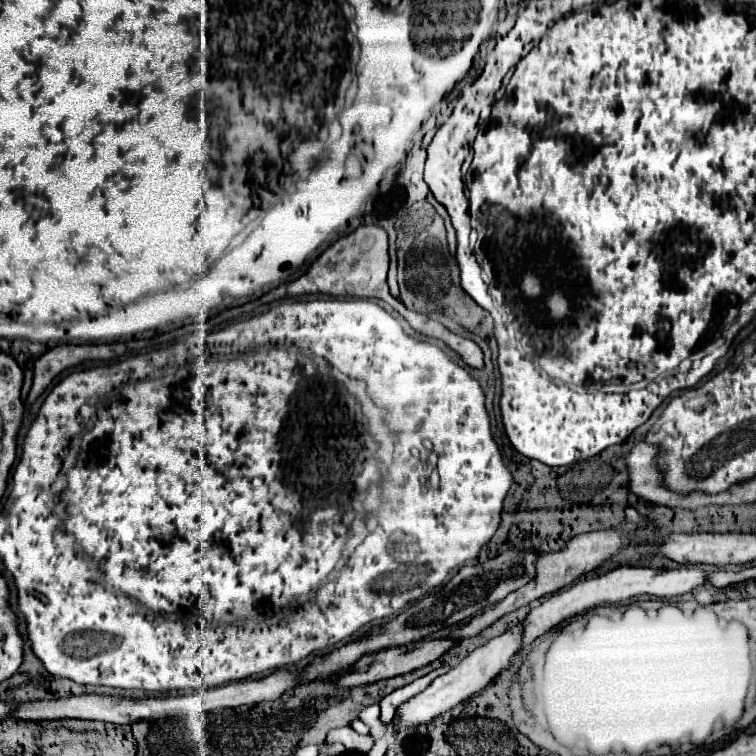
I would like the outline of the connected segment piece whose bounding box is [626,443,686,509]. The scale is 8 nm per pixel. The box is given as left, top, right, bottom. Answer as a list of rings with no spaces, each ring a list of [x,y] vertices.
[[[636,443],[634,449],[626,457],[628,467],[628,489],[638,495],[640,499],[652,505],[666,505],[666,507],[680,507],[686,503],[676,493],[664,489],[660,485],[660,473],[652,465],[658,447],[648,443]]]

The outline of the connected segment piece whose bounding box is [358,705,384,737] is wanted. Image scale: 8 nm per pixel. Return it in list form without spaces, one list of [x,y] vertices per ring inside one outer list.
[[[368,705],[368,707],[364,707],[364,709],[358,713],[358,717],[360,717],[362,721],[366,721],[366,725],[370,725],[372,737],[378,737],[378,733],[384,731],[384,725],[378,723],[378,715],[380,715],[380,707],[378,707],[378,705]]]

